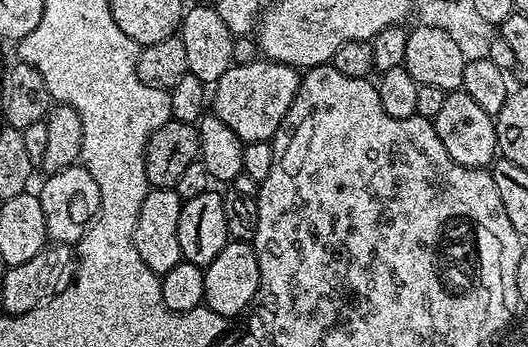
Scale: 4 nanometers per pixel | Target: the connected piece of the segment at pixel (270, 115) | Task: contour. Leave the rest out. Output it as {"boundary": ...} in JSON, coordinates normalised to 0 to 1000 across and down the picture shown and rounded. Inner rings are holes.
{"boundary":[[[489,164],[472,184],[443,184],[403,245],[403,329],[449,395],[458,412],[485,412],[487,406],[511,406],[519,401],[540,326],[547,326],[547,303],[555,303],[555,280],[566,254],[570,216],[561,196],[540,187],[538,182],[521,182],[504,164]]]}

